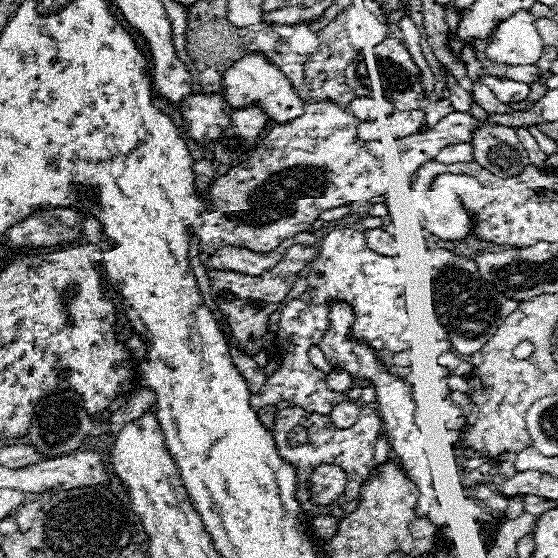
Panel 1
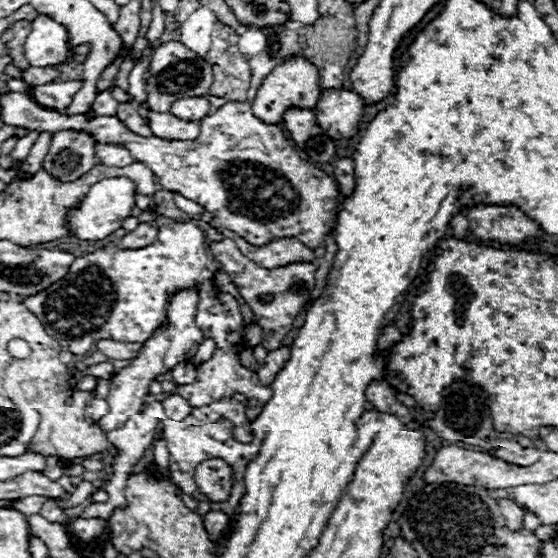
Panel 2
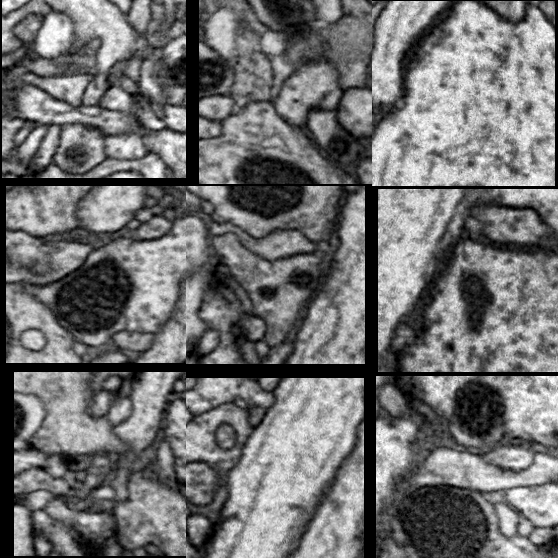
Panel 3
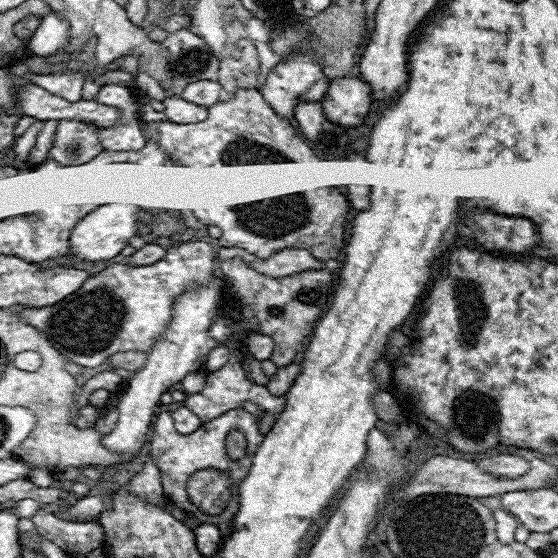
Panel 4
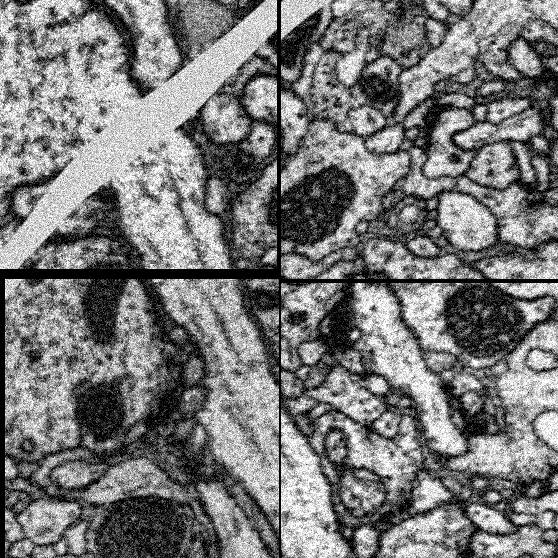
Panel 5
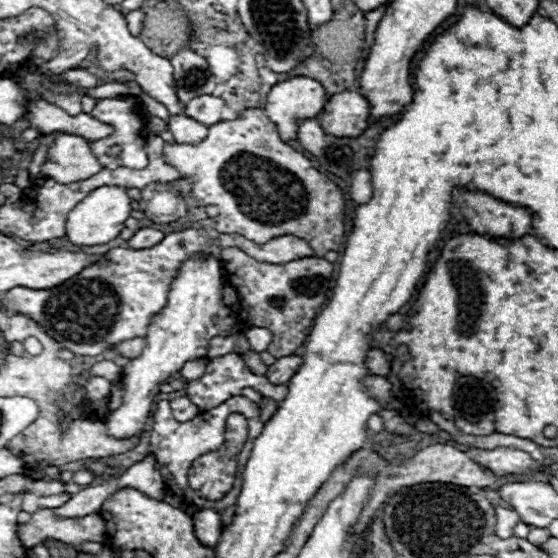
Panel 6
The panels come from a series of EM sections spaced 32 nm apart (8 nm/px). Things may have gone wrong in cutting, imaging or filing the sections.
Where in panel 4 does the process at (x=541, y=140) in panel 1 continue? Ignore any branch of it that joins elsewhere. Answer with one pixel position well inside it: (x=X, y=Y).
(x=25, y=143)

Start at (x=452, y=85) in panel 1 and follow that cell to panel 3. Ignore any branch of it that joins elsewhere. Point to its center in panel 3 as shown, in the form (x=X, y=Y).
(x=116, y=98)

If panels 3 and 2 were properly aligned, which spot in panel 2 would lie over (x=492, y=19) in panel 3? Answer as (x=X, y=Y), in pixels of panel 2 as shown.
(x=485, y=17)

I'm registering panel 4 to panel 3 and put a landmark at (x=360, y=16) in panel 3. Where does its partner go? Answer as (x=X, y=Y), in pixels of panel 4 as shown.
(x=346, y=5)

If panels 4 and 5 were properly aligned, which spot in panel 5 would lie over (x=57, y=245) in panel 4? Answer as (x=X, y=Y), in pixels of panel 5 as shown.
(x=507, y=232)

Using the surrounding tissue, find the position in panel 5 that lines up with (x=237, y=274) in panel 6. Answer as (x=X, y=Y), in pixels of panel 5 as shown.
(x=336, y=291)

